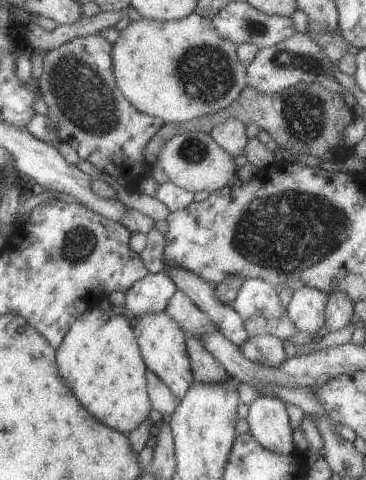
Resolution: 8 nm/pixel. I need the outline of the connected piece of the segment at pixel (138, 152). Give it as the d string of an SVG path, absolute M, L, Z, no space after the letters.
M96 33L61 44L44 56L43 73L38 79L39 92L49 108L47 116L54 122L60 141L70 144L81 160L88 160L105 174L110 174L125 190L136 191L137 183L151 174L152 165L146 160L144 150L165 122L136 110L128 102L116 82L112 51L113 44Z

